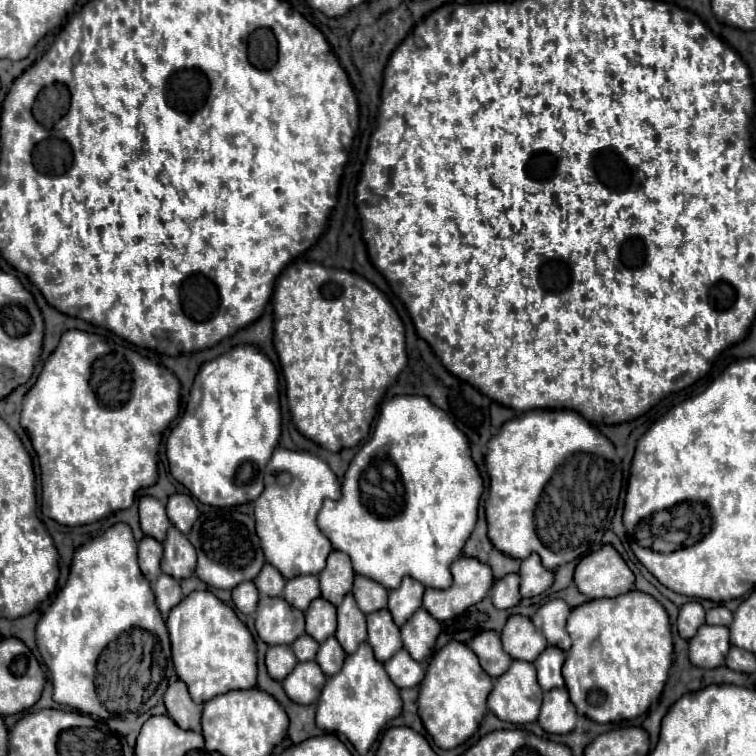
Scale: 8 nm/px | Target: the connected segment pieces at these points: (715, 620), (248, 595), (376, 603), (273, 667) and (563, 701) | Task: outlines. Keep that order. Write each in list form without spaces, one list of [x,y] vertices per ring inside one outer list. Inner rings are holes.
[[[716,606],[706,612],[706,624],[720,624],[720,626],[730,626],[732,624],[732,612],[724,606]]]
[[[242,582],[242,586],[236,586],[232,590],[232,602],[242,614],[252,614],[258,606],[258,588],[254,582]]]
[[[356,576],[354,578],[352,594],[354,594],[354,598],[356,598],[356,602],[358,602],[358,606],[360,606],[360,610],[364,614],[386,608],[388,590],[382,584],[378,584],[378,582],[374,582],[374,580],[366,578],[366,576]]]
[[[270,646],[266,652],[268,674],[278,682],[282,682],[290,674],[290,670],[294,670],[296,662],[298,660],[294,658],[294,652],[290,650],[290,646]]]
[[[554,688],[544,694],[538,724],[550,734],[568,734],[576,726],[576,710],[570,702],[566,688]]]

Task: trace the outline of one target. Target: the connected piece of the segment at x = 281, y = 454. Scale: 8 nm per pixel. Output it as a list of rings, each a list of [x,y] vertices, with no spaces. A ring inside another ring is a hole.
[[[286,448],[274,450],[270,458],[270,470],[266,470],[266,490],[254,502],[254,518],[266,562],[270,562],[286,580],[300,574],[320,574],[326,566],[332,544],[316,526],[316,516],[326,498],[340,500],[340,482],[324,460],[310,452]],[[282,470],[290,472],[292,476],[292,484],[286,488],[274,480],[274,474]]]

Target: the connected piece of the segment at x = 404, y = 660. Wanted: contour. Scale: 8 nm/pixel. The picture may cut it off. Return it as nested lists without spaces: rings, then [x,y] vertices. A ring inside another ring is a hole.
[[[398,650],[398,654],[394,654],[394,658],[390,658],[384,664],[390,680],[398,686],[398,688],[412,688],[416,686],[422,678],[424,678],[424,670],[418,662],[414,662],[410,658],[410,654],[406,654],[406,650]]]

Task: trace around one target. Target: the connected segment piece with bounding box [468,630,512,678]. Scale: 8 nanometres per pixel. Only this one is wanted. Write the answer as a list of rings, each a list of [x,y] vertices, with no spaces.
[[[490,630],[482,632],[474,636],[468,646],[476,652],[476,656],[480,658],[480,666],[482,670],[486,670],[488,676],[498,678],[510,668],[512,658],[504,652],[500,636],[496,632],[490,632]]]

